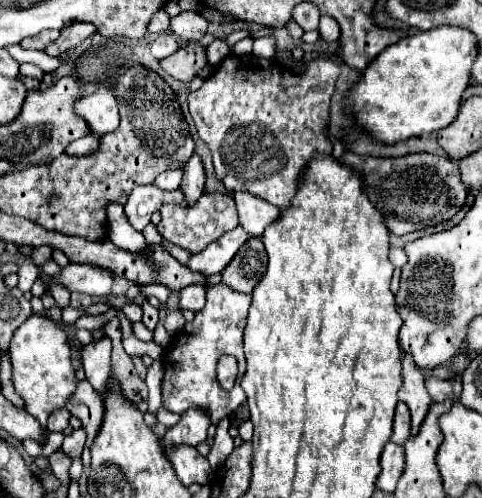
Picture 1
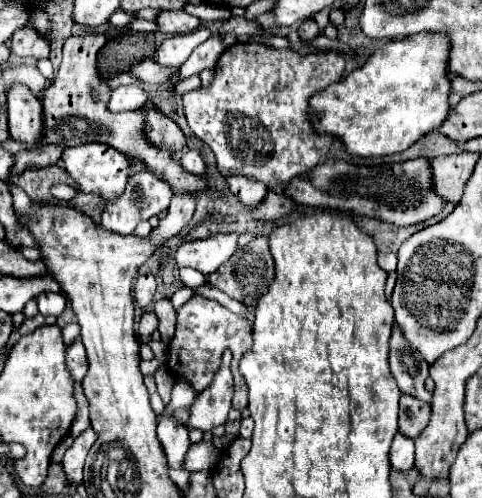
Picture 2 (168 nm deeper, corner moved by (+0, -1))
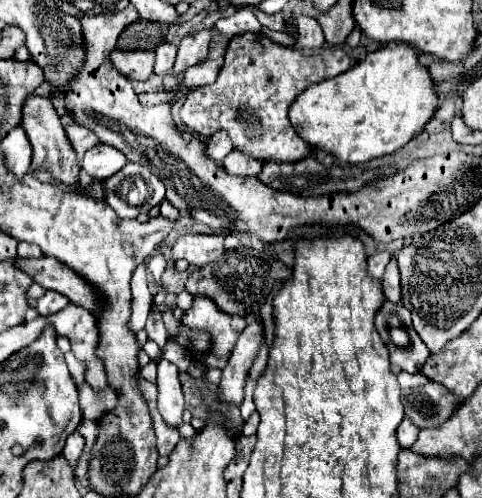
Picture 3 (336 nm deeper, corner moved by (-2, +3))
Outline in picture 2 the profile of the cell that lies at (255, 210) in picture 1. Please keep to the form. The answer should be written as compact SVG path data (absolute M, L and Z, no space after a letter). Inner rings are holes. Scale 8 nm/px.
M233 176L233 178L227 178L227 184L229 184L229 190L247 206L247 208L253 208L257 206L265 192L267 192L267 186L263 182L257 182L255 178L241 178L241 176Z

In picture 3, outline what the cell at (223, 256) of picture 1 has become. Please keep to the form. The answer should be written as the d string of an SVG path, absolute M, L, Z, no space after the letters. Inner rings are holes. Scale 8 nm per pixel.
M185 234L173 244L173 258L185 258L191 264L205 266L225 254L223 234Z

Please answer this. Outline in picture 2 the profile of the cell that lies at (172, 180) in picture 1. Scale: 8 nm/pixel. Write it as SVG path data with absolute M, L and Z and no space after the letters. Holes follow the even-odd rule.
M183 150L179 154L179 162L187 172L193 172L193 174L205 174L207 172L207 164L205 164L199 150Z

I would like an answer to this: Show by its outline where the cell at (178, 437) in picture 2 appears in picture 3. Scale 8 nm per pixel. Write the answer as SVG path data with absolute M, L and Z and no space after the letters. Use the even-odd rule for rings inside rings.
M159 360L159 374L157 374L157 388L159 388L159 412L167 426L179 428L183 424L185 410L184 394L179 384L179 370L169 360Z

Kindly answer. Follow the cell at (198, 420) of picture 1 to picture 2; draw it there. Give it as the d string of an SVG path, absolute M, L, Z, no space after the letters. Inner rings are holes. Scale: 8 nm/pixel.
M225 350L223 362L219 372L215 374L213 382L197 396L191 406L189 428L199 430L213 430L227 422L227 414L231 410L233 398L233 376L231 376L231 350Z

